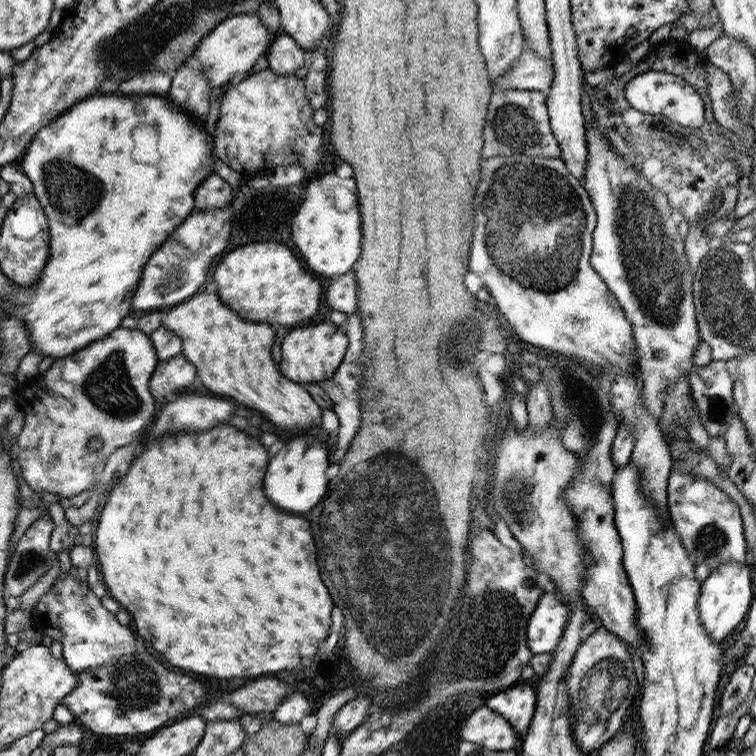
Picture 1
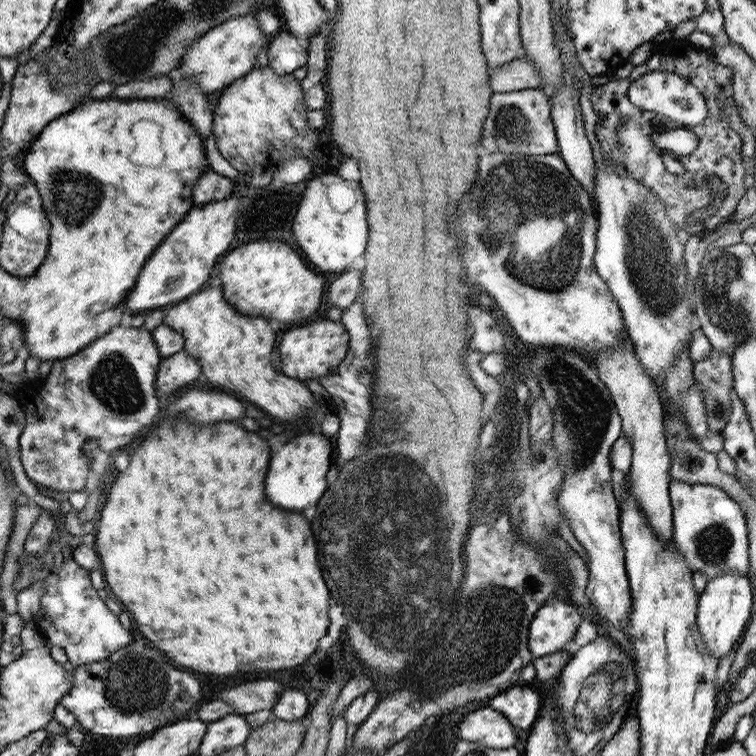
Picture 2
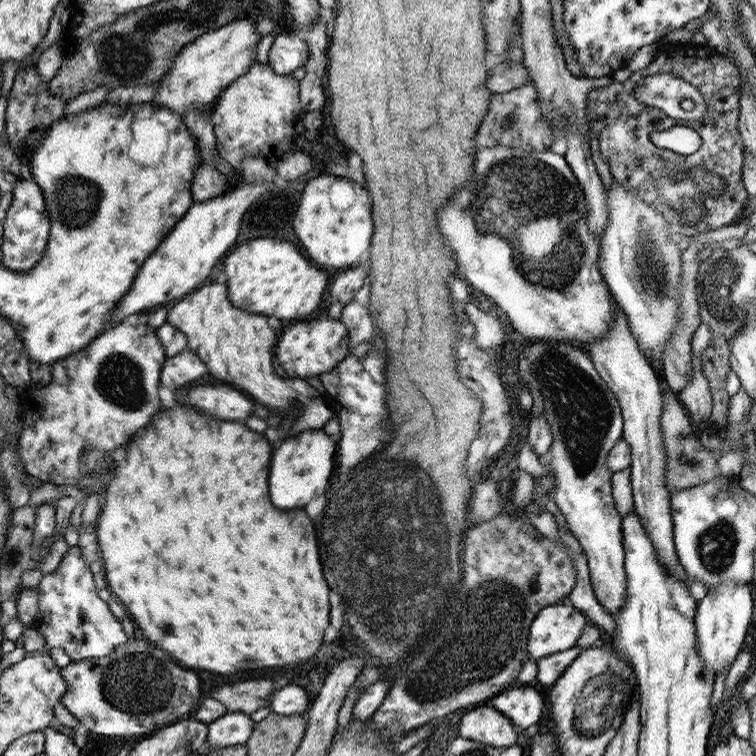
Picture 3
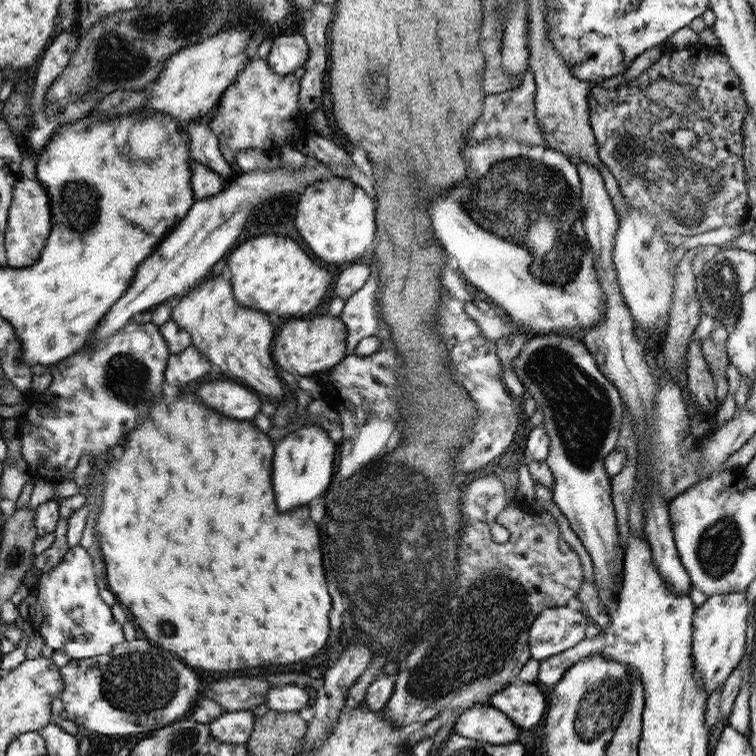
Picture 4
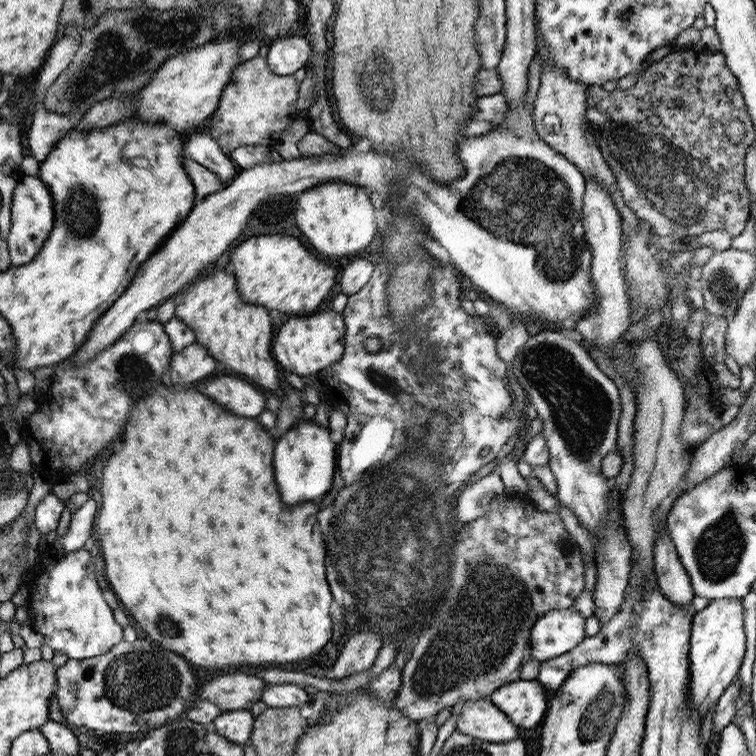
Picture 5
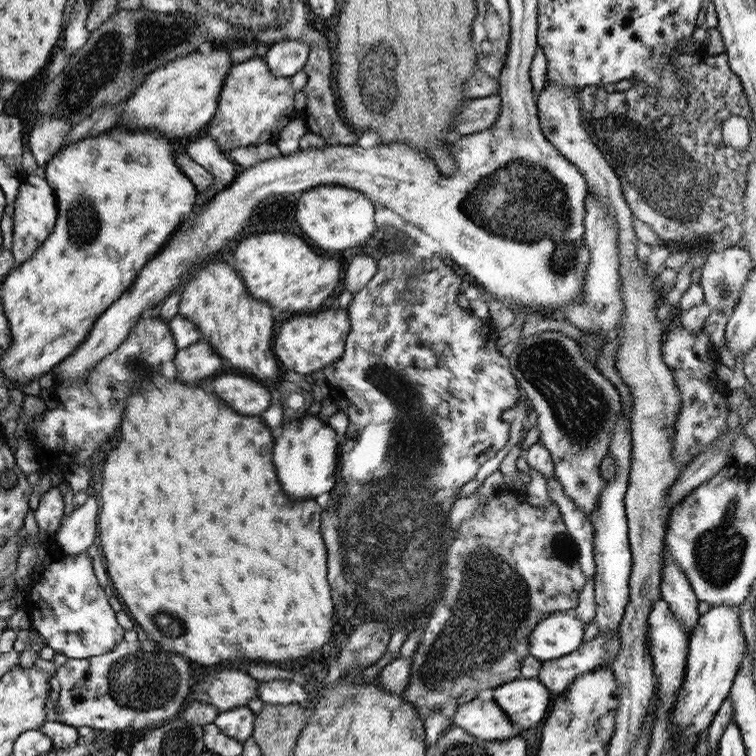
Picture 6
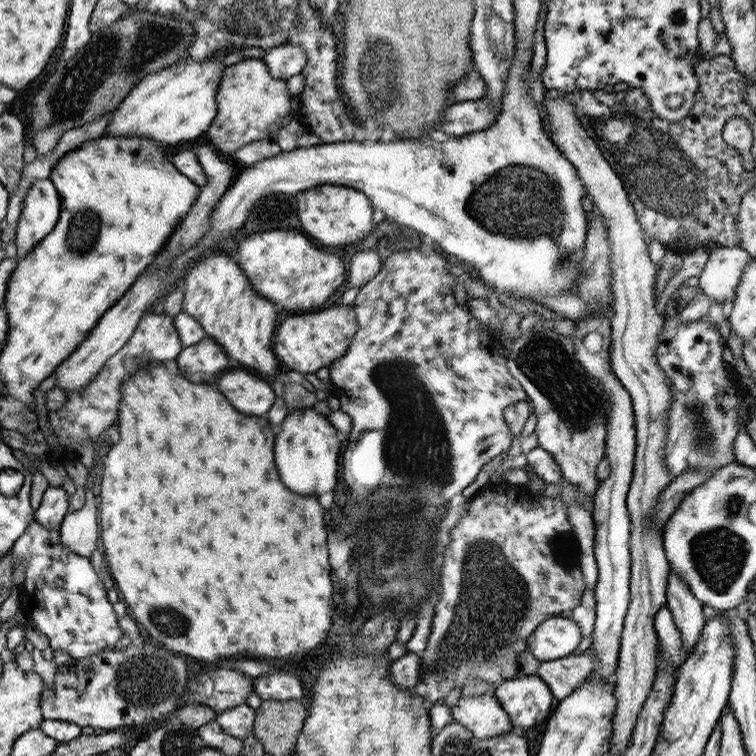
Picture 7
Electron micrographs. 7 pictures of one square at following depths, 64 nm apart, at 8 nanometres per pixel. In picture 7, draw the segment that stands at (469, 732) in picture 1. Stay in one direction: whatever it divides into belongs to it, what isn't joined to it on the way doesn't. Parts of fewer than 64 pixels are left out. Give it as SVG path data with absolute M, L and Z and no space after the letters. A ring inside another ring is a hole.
M494 692L460 697L451 709L453 720L466 727L475 738L484 740L513 730L508 714Z

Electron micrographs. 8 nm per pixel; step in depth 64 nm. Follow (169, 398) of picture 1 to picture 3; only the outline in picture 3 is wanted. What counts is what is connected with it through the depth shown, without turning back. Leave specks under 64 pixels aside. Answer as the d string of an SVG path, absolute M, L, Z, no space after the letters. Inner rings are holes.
M184 349L182 352L165 360L161 372L162 386L177 389L188 382L194 382L209 372L208 366L195 353L195 351Z

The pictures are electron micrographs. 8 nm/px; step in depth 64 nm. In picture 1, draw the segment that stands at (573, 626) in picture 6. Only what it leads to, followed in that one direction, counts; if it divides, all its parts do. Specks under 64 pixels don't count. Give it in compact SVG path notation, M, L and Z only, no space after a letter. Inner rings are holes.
M547 587L546 594L538 600L538 606L530 616L527 643L532 655L554 652L558 641L566 632L566 624L570 624L570 611L560 603L555 592L552 587Z

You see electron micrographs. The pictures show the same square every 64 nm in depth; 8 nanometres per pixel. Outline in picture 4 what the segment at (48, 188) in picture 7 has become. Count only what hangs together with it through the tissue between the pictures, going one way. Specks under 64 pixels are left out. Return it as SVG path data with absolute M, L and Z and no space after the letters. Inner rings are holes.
M20 180L14 188L5 230L7 266L12 268L31 267L40 259L40 254L51 233L50 199L46 189L36 180Z

